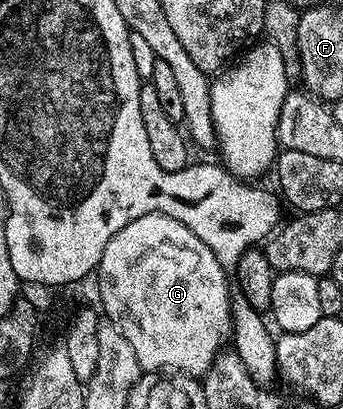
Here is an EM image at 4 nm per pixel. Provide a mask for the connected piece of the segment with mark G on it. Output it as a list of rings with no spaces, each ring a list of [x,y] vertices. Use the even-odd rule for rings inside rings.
[[[147,215],[146,217],[131,219],[129,223],[125,223],[122,229],[118,229],[118,233],[114,233],[114,237],[110,237],[110,241],[106,245],[98,264],[98,275],[99,271],[101,303],[99,303],[99,306],[102,311],[102,306],[104,306],[105,312],[103,311],[103,314],[106,316],[107,322],[116,326],[122,333],[122,337],[126,337],[126,341],[130,341],[130,346],[134,348],[134,357],[138,357],[138,365],[145,372],[159,371],[161,373],[179,373],[202,377],[212,368],[212,363],[217,355],[221,354],[223,347],[220,346],[224,342],[228,343],[233,338],[232,297],[229,276],[222,269],[222,265],[218,265],[216,254],[201,239],[194,237],[194,233],[190,233],[190,229],[186,225],[182,225],[182,221],[174,221],[174,217],[169,215]]]

